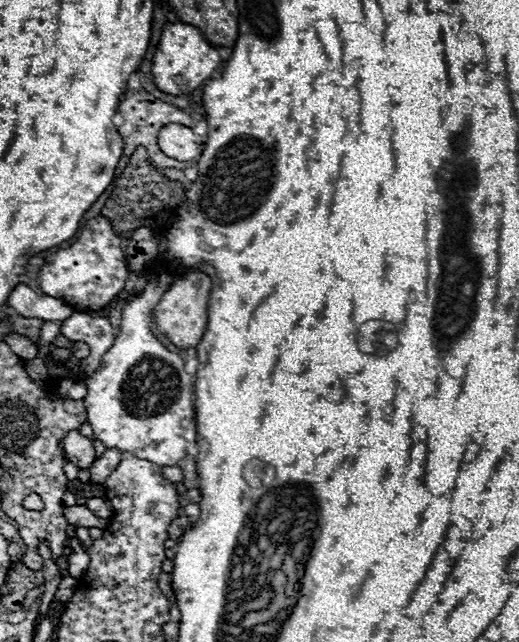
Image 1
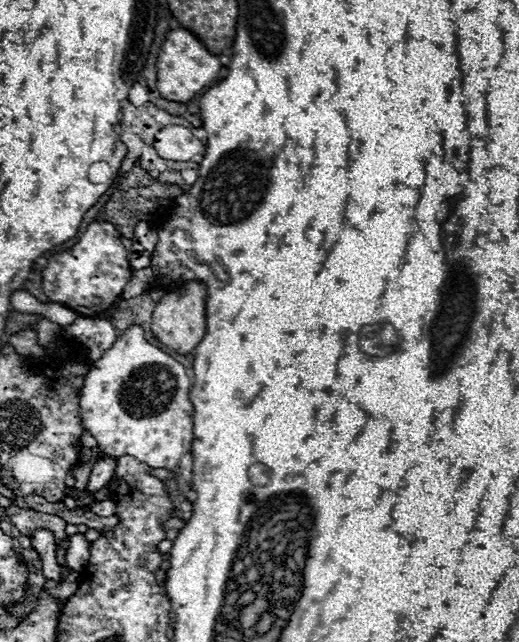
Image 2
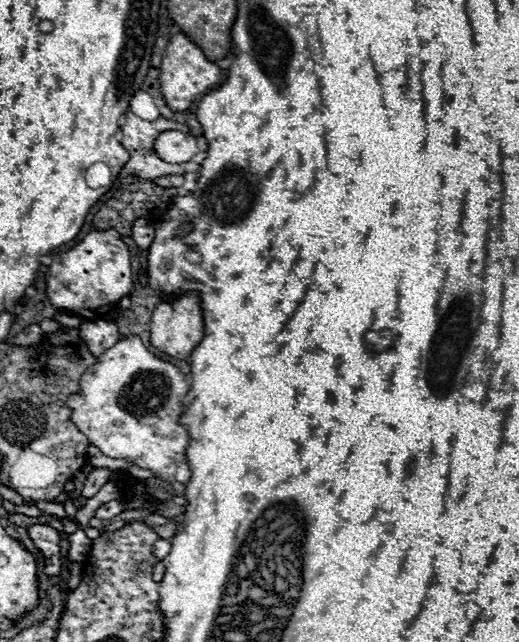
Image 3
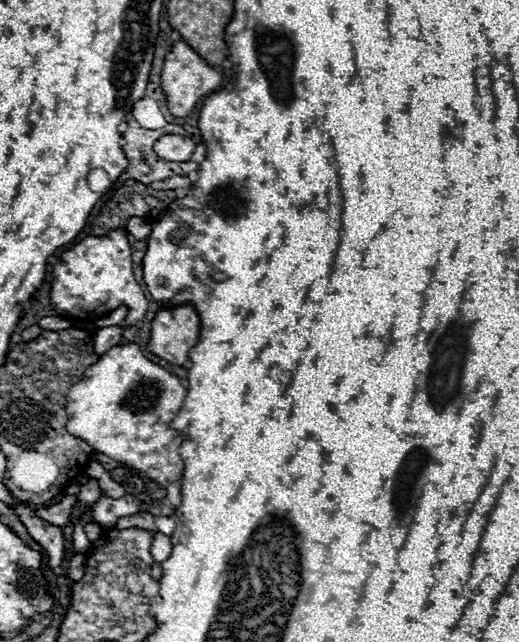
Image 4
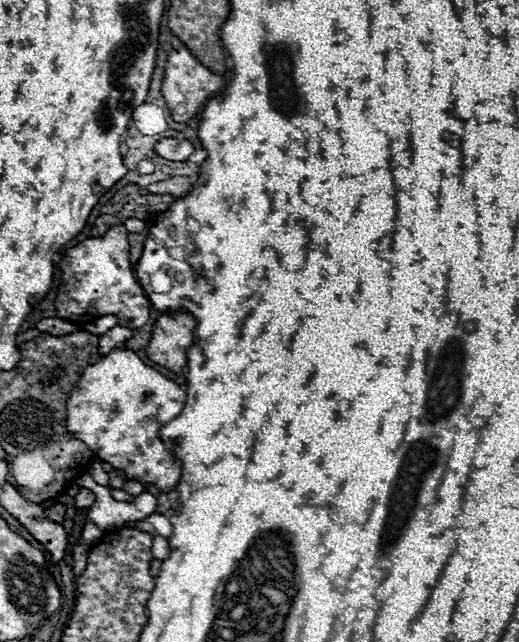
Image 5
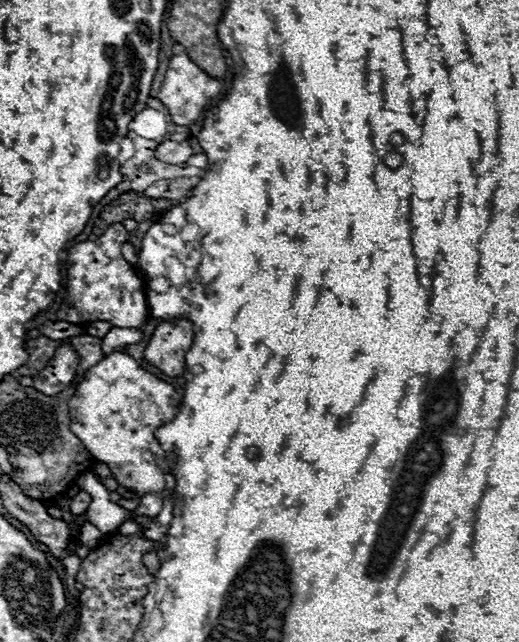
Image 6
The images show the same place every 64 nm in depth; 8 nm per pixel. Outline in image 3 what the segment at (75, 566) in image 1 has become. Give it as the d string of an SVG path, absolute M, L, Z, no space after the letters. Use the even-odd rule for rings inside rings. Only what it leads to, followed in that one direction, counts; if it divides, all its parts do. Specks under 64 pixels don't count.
M78 528L74 534L68 536L68 542L70 542L68 560L70 560L70 562L84 562L84 560L88 558L88 552L90 552L92 540L84 534L82 528Z

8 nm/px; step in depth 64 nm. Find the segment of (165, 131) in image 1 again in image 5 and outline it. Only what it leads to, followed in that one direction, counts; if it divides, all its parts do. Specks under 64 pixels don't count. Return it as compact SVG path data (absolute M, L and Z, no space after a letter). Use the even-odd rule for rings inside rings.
M162 138L154 146L156 154L172 160L172 162L186 162L188 156L194 152L194 146L188 140L178 140L178 138Z

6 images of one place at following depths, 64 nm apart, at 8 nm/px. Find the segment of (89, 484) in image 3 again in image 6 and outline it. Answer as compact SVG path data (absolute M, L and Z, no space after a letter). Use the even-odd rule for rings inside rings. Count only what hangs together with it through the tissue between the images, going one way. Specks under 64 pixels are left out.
M78 492L78 494L72 498L72 504L70 504L72 514L84 514L90 502L92 502L92 498L90 498L88 492Z

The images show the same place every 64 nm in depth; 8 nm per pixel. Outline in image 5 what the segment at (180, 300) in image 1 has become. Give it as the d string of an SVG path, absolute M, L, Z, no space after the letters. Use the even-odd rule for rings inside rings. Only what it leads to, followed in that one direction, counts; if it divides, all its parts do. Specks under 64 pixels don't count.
M188 312L160 314L154 322L146 356L156 364L180 372L186 366L186 350L194 342L196 318Z

